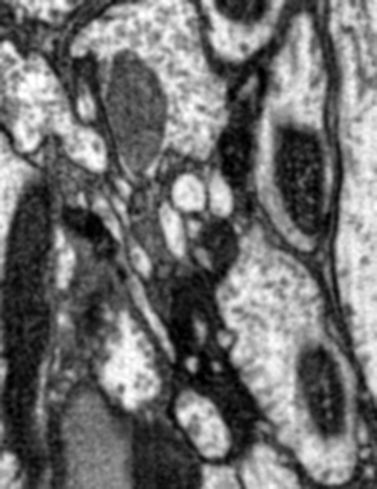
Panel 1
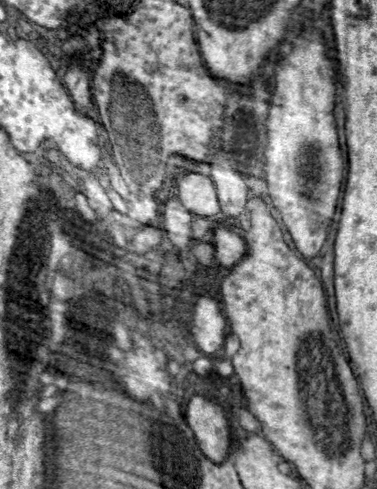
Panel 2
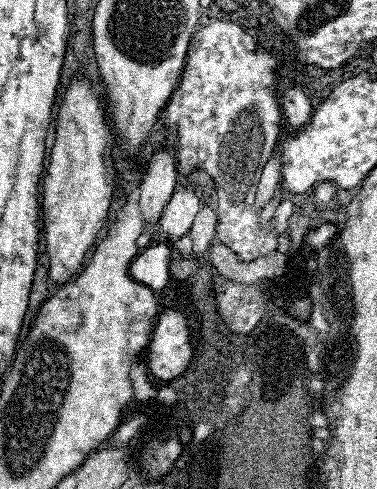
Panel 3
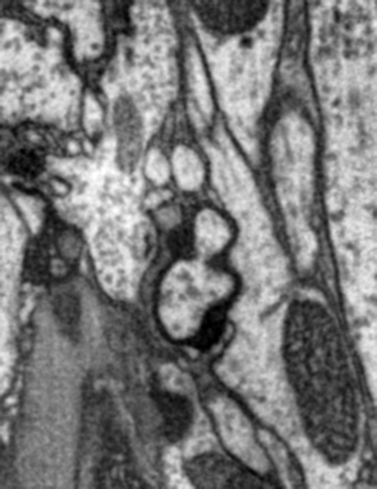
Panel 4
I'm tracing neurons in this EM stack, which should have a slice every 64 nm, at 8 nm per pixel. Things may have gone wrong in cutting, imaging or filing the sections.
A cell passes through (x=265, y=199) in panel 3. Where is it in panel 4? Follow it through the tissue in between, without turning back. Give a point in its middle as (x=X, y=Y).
(x=93, y=112)

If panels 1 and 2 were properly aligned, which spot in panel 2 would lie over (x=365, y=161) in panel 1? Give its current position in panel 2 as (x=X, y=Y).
(x=374, y=156)

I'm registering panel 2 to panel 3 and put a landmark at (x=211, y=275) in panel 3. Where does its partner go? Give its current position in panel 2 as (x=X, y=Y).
(x=164, y=254)

